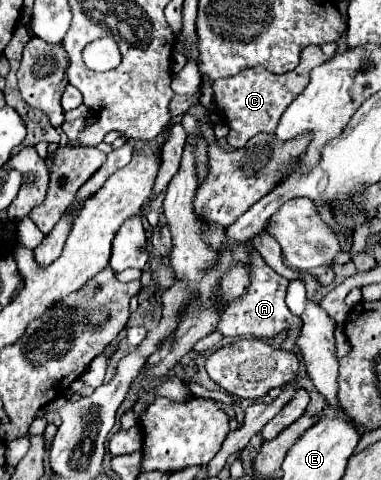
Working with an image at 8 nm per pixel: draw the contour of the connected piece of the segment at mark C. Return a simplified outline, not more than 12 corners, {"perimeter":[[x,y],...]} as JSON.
{"perimeter":[[307,46],[293,72],[247,68],[213,82],[227,144],[275,132],[327,56]]}

